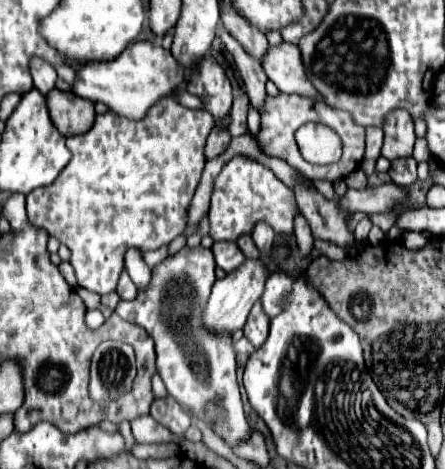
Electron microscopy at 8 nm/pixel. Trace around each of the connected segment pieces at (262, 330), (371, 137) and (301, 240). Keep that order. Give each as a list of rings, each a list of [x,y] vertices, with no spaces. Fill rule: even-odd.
[[[257,301],[249,313],[249,319],[243,327],[245,331],[245,337],[255,345],[255,347],[261,347],[267,339],[267,333],[269,333],[269,317],[265,315],[263,307],[261,307],[261,301]]]
[[[367,127],[365,159],[377,159],[381,155],[381,145],[383,145],[383,129]]]
[[[298,212],[294,220],[294,234],[299,254],[308,257],[313,250],[313,237],[309,225],[303,215]]]

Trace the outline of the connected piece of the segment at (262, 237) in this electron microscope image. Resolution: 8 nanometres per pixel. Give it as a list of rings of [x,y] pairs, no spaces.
[[[257,223],[257,227],[253,227],[251,231],[251,237],[255,241],[255,245],[261,249],[261,251],[269,251],[273,247],[273,241],[275,241],[275,231],[267,225],[267,223]]]

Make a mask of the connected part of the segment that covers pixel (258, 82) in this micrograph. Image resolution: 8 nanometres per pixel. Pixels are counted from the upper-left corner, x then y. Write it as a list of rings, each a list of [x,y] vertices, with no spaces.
[[[221,31],[219,37],[221,37],[223,45],[227,47],[227,51],[231,53],[231,57],[241,73],[241,79],[245,83],[245,93],[249,95],[251,105],[259,111],[259,107],[263,107],[263,103],[265,103],[265,97],[267,97],[265,83],[269,81],[261,63],[257,63],[257,59],[253,59],[251,55],[245,55],[245,49],[231,35],[227,35],[227,31]]]

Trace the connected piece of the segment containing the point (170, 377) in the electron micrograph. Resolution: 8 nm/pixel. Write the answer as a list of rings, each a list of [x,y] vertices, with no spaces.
[[[203,245],[193,247],[193,249],[183,247],[175,255],[169,255],[159,265],[155,265],[151,273],[153,275],[151,275],[149,285],[145,289],[139,289],[135,299],[119,301],[119,305],[115,307],[115,313],[121,319],[129,321],[129,323],[141,325],[153,337],[155,353],[157,353],[157,371],[159,371],[169,395],[173,395],[189,413],[203,415],[203,405],[207,401],[217,401],[227,409],[227,417],[223,421],[219,421],[219,423],[213,423],[213,431],[231,447],[231,445],[239,443],[241,439],[245,439],[249,435],[249,423],[247,423],[247,419],[243,415],[239,385],[237,385],[237,379],[235,379],[235,349],[233,349],[231,333],[221,335],[221,333],[215,333],[215,331],[207,329],[201,323],[203,309],[207,305],[211,287],[215,283],[215,259],[213,259],[213,253],[211,253],[211,249],[205,249]]]

